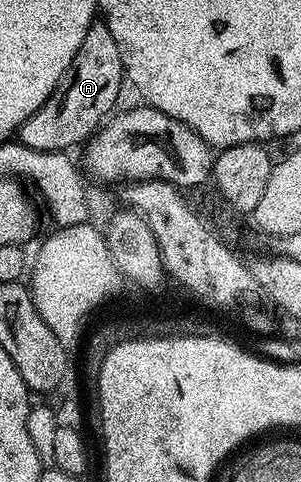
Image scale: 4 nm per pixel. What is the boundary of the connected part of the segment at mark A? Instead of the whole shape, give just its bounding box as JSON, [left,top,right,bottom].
[17,21,124,153]

